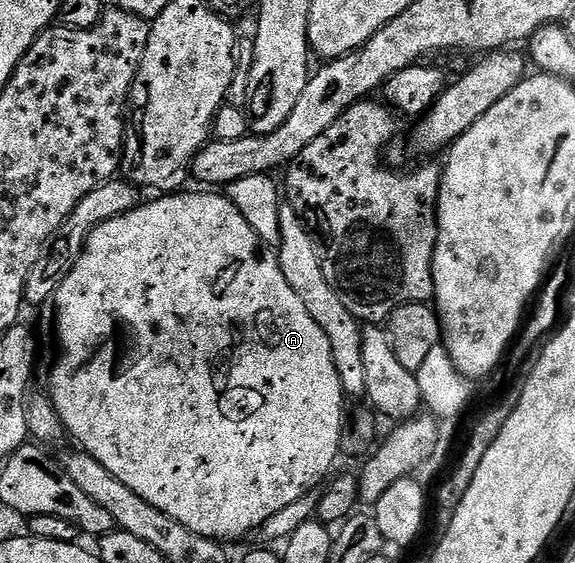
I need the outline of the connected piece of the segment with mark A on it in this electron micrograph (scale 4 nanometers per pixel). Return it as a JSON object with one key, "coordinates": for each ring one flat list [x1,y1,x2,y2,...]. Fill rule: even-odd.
{"coordinates":[[177,191,171,195,160,195,155,198,157,201,145,200,135,209,126,211,122,215,102,223,92,232,90,239,84,244,84,253,76,260,74,267,58,287,54,298,54,306,56,305,56,341,60,344,60,354,57,355,56,362,52,365,52,374,48,377,46,393,61,417,61,423,64,425,67,436,73,437,80,444,77,446,89,457,94,458,98,463,102,463,102,467,106,467,106,471,110,471,110,475,114,475,114,479,118,479,118,483,126,483,126,487,130,487,130,491,134,491,134,495,146,499,146,503,158,507,158,511,170,515,170,519,182,523,182,527,186,527,203,537,208,537,212,541,229,543,228,541,242,540,247,533,254,532,255,534,260,531,272,515,277,515,284,507,289,507,290,503,302,498,312,488,319,486,324,481,322,479,331,471,336,457,341,456,340,436,342,435,342,423,346,412,346,404,344,405,346,394,338,379,338,367,334,367,334,351,330,351,330,339,326,339,326,331,322,331,322,327,318,327,318,323,314,323,310,311,306,311,306,303,302,303,302,299,298,299,294,287,290,287,290,283,286,283,286,275,282,275,279,260,273,254,272,257,268,254,271,252,258,239,254,227,250,227,250,223,246,223,246,219,242,219,242,211,238,211,238,207,234,207,234,203,223,192,188,192]]}

